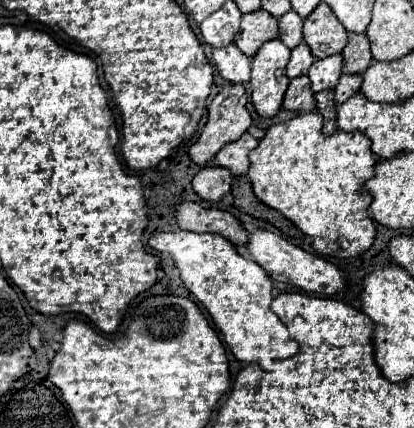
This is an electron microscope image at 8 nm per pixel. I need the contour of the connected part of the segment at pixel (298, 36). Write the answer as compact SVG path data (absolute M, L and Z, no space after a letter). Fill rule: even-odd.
M289 11L283 17L279 17L279 39L289 49L297 47L303 41L301 29L303 29L303 19L295 11Z

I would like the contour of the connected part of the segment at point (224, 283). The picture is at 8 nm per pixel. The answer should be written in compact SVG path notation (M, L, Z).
M175 231L175 233L157 233L157 235L153 235L149 239L149 247L159 251L159 253L171 255L175 259L185 287L209 311L213 323L223 333L225 343L229 345L231 353L239 361L243 361L243 363L265 363L265 361L273 361L273 359L293 357L297 353L297 339L293 339L293 331L289 331L287 321L279 321L279 317L271 311L273 281L263 271L263 267L259 267L255 261L245 259L243 255L239 255L231 241L221 239L221 235L215 235L215 233Z

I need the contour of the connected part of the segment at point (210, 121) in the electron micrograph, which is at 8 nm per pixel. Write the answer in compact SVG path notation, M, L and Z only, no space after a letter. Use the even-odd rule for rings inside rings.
M225 85L223 87L223 91L209 105L207 123L205 123L205 127L201 131L201 137L189 149L189 157L193 159L193 163L203 167L207 161L211 161L219 153L219 149L223 145L237 141L251 127L251 115L245 109L245 103L247 103L247 95L245 95L243 85Z

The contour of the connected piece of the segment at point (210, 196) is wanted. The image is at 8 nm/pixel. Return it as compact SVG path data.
M205 167L193 179L193 191L203 201L221 201L231 191L233 175L223 167Z

